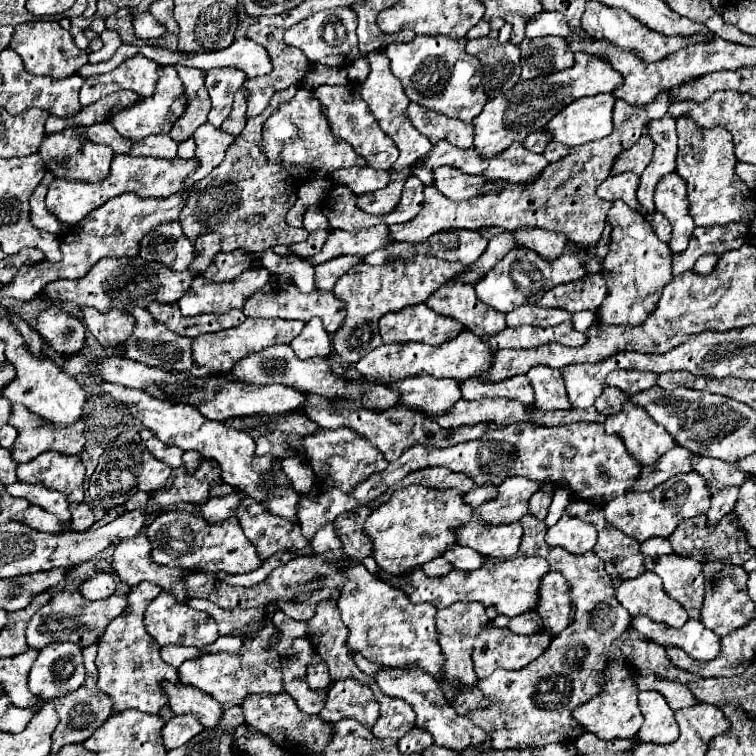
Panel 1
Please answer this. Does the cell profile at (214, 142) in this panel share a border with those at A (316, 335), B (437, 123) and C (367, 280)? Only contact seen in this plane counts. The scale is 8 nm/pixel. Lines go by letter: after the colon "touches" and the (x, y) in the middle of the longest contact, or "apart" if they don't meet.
A: apart
B: apart
C: apart

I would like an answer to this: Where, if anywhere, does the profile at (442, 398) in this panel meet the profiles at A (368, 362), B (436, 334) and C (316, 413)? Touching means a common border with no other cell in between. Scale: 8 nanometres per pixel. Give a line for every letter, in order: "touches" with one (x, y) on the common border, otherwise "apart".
A: touches (425, 373)
B: apart
C: touches (412, 408)

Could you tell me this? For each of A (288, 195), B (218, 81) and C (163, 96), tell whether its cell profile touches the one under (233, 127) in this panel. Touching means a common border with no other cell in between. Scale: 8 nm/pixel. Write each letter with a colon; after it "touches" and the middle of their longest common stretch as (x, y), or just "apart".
A: touches (242, 129)
B: touches (231, 106)
C: apart

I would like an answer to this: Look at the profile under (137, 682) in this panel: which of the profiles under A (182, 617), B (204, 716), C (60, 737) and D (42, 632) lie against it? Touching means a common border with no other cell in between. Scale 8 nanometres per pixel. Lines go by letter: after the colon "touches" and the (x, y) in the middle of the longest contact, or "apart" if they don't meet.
A: touches (145, 626)
B: touches (163, 690)
C: touches (97, 680)
D: touches (113, 619)

